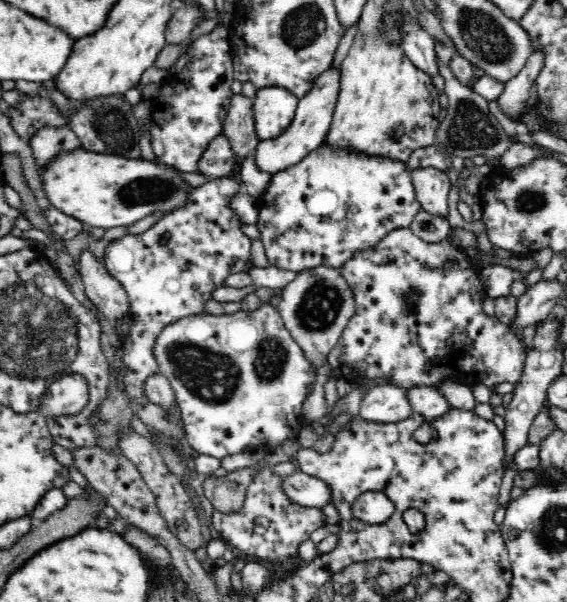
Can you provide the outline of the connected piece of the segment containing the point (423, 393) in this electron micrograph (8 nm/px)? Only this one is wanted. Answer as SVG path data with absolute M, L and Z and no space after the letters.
M411 387L407 389L407 397L412 411L423 415L427 421L441 417L453 408L449 401L432 387Z

